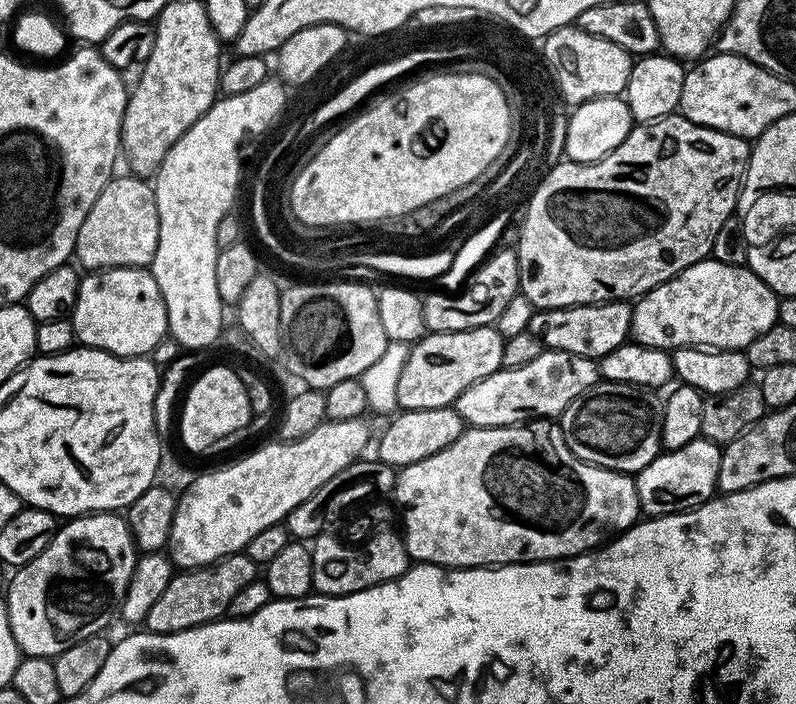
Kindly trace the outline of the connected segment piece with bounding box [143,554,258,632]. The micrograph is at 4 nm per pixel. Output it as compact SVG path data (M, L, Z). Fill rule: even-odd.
M247 554L227 556L204 568L177 571L170 586L166 586L158 602L154 602L150 614L146 614L143 627L149 632L181 632L193 624L219 620L227 613L230 602L234 602L234 594L238 594L238 590L246 590L246 586L250 586L257 576L258 566Z

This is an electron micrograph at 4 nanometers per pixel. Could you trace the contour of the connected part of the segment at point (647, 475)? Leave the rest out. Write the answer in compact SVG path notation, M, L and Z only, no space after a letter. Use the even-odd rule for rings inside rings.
M697 438L681 448L661 451L642 471L635 473L638 502L645 517L669 516L675 512L688 512L698 508L717 495L718 466L721 445L712 440Z

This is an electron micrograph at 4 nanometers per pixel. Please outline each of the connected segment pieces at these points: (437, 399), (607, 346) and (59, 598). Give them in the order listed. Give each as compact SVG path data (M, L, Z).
M494 326L461 332L428 332L421 336L409 347L402 378L398 378L400 408L409 412L455 405L462 390L501 368L505 339Z
M605 300L602 304L583 304L573 308L546 308L533 311L530 318L528 331L535 334L545 349L554 352L569 352L585 356L594 361L599 361L600 357L610 354L610 350L618 350L629 339L632 331L632 309L633 305L626 300Z
M93 512L73 516L57 527L54 538L38 558L15 569L8 584L8 617L14 642L18 642L24 656L46 656L54 658L62 650L70 650L74 642L82 638L99 636L104 627L120 611L120 603L126 598L130 578L136 569L138 549L127 519L116 512Z

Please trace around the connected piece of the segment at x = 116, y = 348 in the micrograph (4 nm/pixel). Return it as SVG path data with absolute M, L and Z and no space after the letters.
M106 268L92 270L81 275L78 286L78 298L72 311L72 328L76 331L76 340L86 348L101 348L112 356L147 357L168 336L166 306L162 302L162 290L154 282L148 268Z

